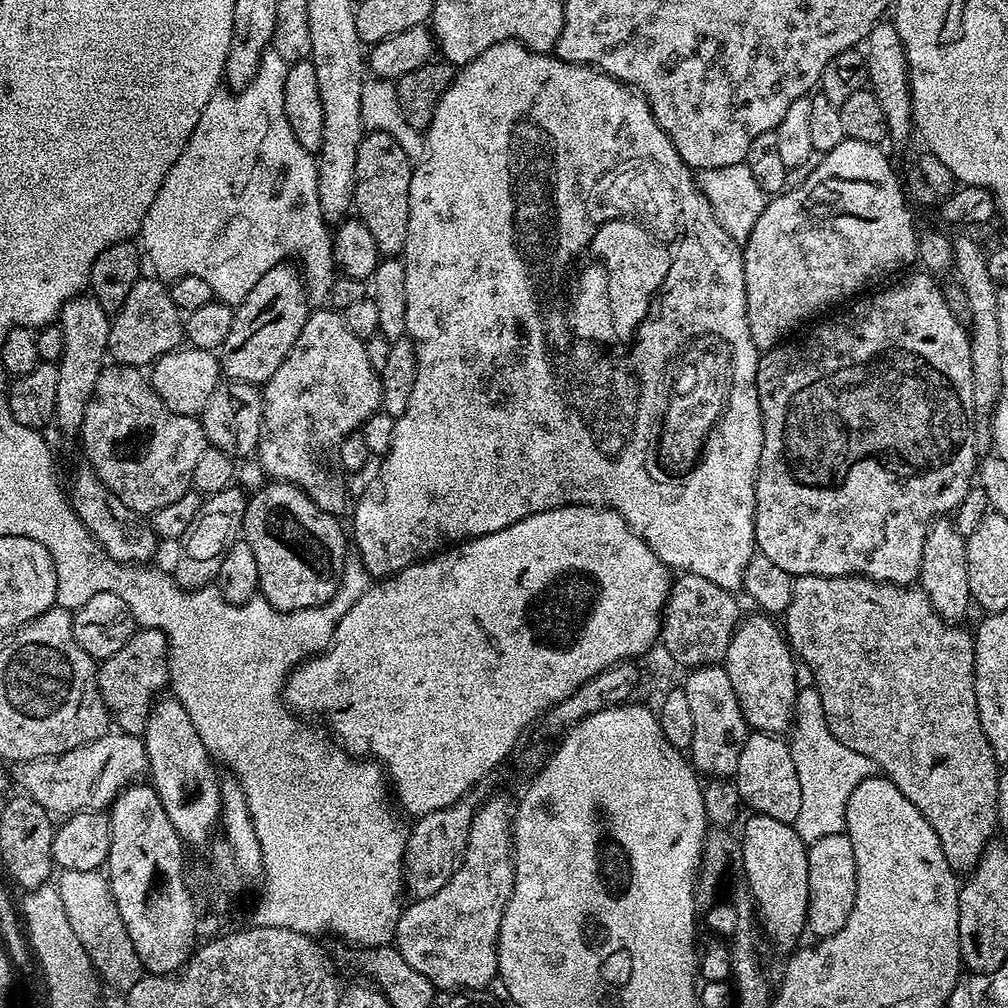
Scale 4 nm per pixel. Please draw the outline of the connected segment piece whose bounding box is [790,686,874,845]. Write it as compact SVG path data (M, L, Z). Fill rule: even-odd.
M814 686L807 687L801 687L796 693L790 747L798 770L798 786L802 786L802 810L794 827L804 843L810 845L818 838L826 838L826 834L845 831L844 811L850 802L850 794L854 794L865 778L873 775L874 765L866 754L858 754L858 750L850 750L850 746L842 746L842 742L830 734L818 690Z

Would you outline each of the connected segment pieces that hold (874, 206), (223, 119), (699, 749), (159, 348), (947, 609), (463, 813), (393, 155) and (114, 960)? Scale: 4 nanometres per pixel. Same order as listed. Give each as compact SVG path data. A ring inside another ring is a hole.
M845 139L834 146L834 150L823 153L815 161L816 169L797 186L796 189L785 190L773 195L768 204L762 210L762 218L754 224L754 230L748 240L743 241L742 251L744 253L744 273L746 274L746 304L748 306L748 325L752 341L756 343L757 349L767 350L775 348L777 344L785 339L787 332L792 332L803 320L811 318L815 312L820 312L823 308L828 308L831 304L836 304L839 300L847 301L857 294L863 293L864 288L871 280L876 280L879 276L888 276L891 272L896 272L899 268L907 266L911 260L917 259L918 231L916 224L912 221L912 212L908 209L910 205L909 197L900 189L900 180L896 177L896 172L892 169L892 164L888 161L885 149L878 144L870 142L858 142L857 140Z
M266 50L260 55L260 65L254 74L254 78L246 87L239 89L235 94L228 94L232 96L214 94L210 98L210 102L206 102L206 106L194 126L182 154L178 154L174 166L170 166L170 170L166 174L154 202L150 202L150 210L146 210L146 218L142 222L138 233L143 255L146 257L147 263L148 260L152 263L153 270L157 272L153 273L161 281L171 282L183 276L203 278L210 286L213 297L217 301L235 306L246 298L246 294L250 294L250 290L254 290L254 282L258 282L258 278L262 278L276 264L285 263L289 258L292 258L288 256L294 255L295 252L301 252L302 255L308 256L308 260L312 264L318 263L320 256L327 257L331 253L332 242L327 235L325 237L311 236L312 212L314 216L313 205L311 203L308 203L309 205L300 204L303 202L304 196L302 193L296 192L296 184L303 182L304 172L311 173L313 171L314 160L310 153L296 141L294 134L288 129L288 125L284 123L285 67L286 61L277 52Z
M706 664L703 668L691 669L685 676L688 677L682 681L682 687L694 721L690 763L697 773L708 778L735 777L738 757L742 754L742 746L746 746L750 729L738 706L734 686L730 686L730 678L720 664Z
M141 278L134 282L134 290L110 320L108 356L115 363L143 369L161 360L168 352L175 352L185 343L185 317L174 306L168 288L159 279Z
M937 518L928 526L922 546L919 587L930 598L934 610L949 622L960 622L973 603L968 585L968 563L966 562L966 538L948 518Z
M468 798L461 799L449 808L419 817L408 832L408 846L404 849L404 888L416 900L425 900L442 890L462 866L466 842L472 829L472 817L477 805Z
M368 132L360 140L358 158L354 162L356 185L354 186L352 203L355 215L366 226L366 230L370 230L370 235L374 238L374 246L378 246L381 257L399 257L406 246L408 191L410 190L410 178L412 177L413 167L413 161L406 154L406 150L402 150L402 146L398 146L398 142L394 142L394 138L390 138L390 134L385 132Z
M62 870L56 878L57 892L65 907L66 916L74 934L88 952L92 966L105 985L121 990L132 988L134 982L144 974L137 952L126 934L125 924L113 902L111 885L107 877L99 871Z

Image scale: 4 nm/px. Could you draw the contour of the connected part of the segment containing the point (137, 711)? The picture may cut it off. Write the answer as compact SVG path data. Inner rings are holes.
M140 628L132 633L132 637L110 658L106 658L99 665L98 679L100 692L104 696L104 703L114 713L121 729L135 733L143 729L148 720L148 714L152 710L154 698L161 695L160 692L170 680L168 671L168 639L157 628Z

